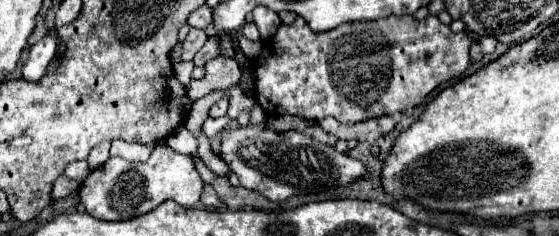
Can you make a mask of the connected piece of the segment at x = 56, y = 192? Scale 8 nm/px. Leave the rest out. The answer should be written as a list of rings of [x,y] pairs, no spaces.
[[[60,176],[60,178],[54,182],[54,186],[52,186],[50,198],[52,198],[52,200],[62,200],[62,198],[66,198],[68,194],[72,194],[72,192],[76,192],[76,190],[78,190],[78,184],[76,184],[74,180],[70,180],[70,178],[66,178],[66,176]]]

